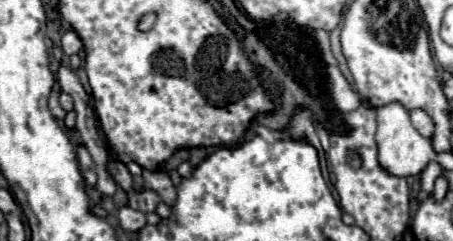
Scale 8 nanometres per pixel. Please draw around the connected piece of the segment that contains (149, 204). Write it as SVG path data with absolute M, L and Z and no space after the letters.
M142 191L142 193L128 193L130 195L130 207L138 209L142 213L150 213L160 203L160 197L154 191Z

